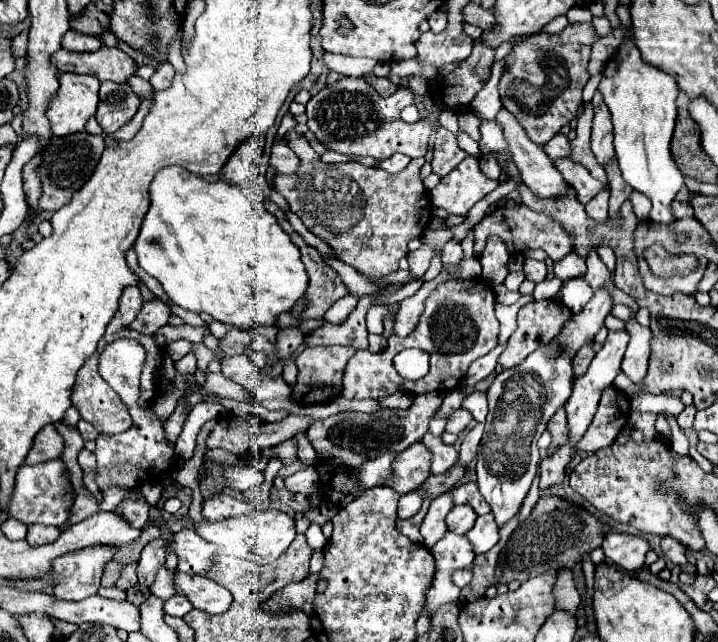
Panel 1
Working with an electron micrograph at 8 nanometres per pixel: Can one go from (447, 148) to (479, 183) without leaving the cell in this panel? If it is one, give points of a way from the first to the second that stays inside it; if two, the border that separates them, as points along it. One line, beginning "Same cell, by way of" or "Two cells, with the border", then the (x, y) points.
Two cells, with the border (441, 177), (448, 174), (450, 170), (456, 168), (456, 166), (460, 164), (462, 160), (464, 160), (465, 155), (467, 155)

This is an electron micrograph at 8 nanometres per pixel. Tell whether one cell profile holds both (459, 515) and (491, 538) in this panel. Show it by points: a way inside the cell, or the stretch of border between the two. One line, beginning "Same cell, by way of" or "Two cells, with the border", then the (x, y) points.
Two cells, with the border (465, 535), (468, 533), (468, 530), (471, 530), (474, 527), (474, 524), (477, 520), (477, 515)

